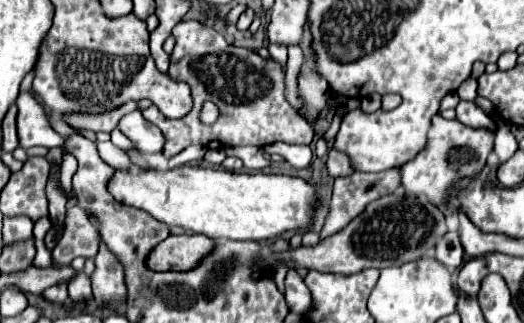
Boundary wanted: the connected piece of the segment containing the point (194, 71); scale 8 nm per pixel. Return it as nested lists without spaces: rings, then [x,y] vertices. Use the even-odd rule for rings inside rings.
[[[183,20],[173,28],[173,36],[177,40],[175,50],[171,54],[169,74],[177,80],[185,80],[193,92],[193,110],[179,120],[165,118],[154,105],[142,111],[145,120],[153,122],[165,134],[165,150],[167,158],[179,154],[183,148],[191,144],[199,144],[205,148],[221,148],[221,146],[267,146],[273,142],[289,142],[289,144],[306,144],[312,141],[312,128],[303,118],[297,116],[297,110],[285,98],[285,70],[273,58],[261,58],[257,52],[247,48],[231,46],[223,40],[219,32],[205,26],[197,20]],[[203,102],[215,102],[221,110],[221,118],[215,124],[203,124],[199,120]]]

